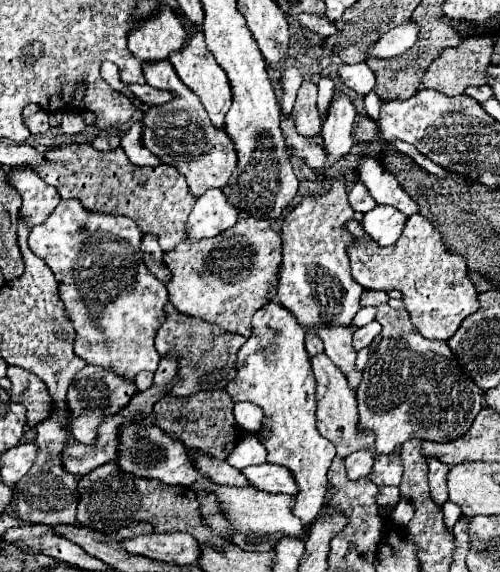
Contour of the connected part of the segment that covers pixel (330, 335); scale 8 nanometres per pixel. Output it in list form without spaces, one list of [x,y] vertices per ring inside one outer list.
[[[343,326],[323,328],[317,334],[325,344],[325,354],[345,374],[349,386],[353,390],[357,390],[361,380],[363,380],[363,372],[355,370],[357,352],[353,348],[353,332],[351,332],[351,328],[343,328]]]

